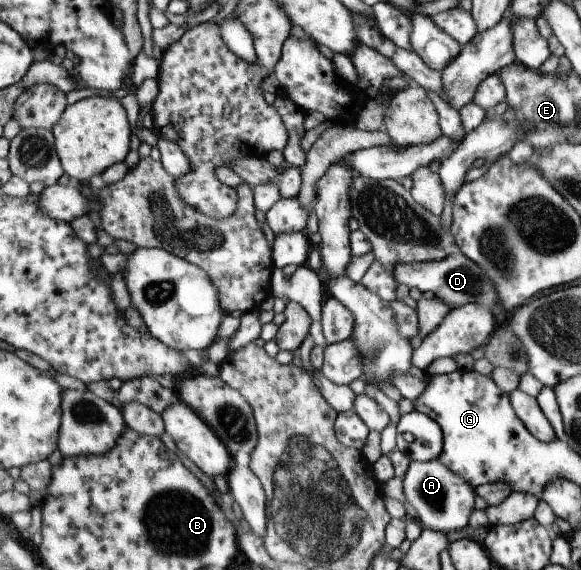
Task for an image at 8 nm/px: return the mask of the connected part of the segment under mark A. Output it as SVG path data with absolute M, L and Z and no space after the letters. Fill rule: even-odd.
M437 459L428 461L408 461L405 476L400 478L403 496L409 506L417 512L415 521L421 529L437 532L455 532L467 525L467 518L473 507L475 492L458 474L447 470Z

